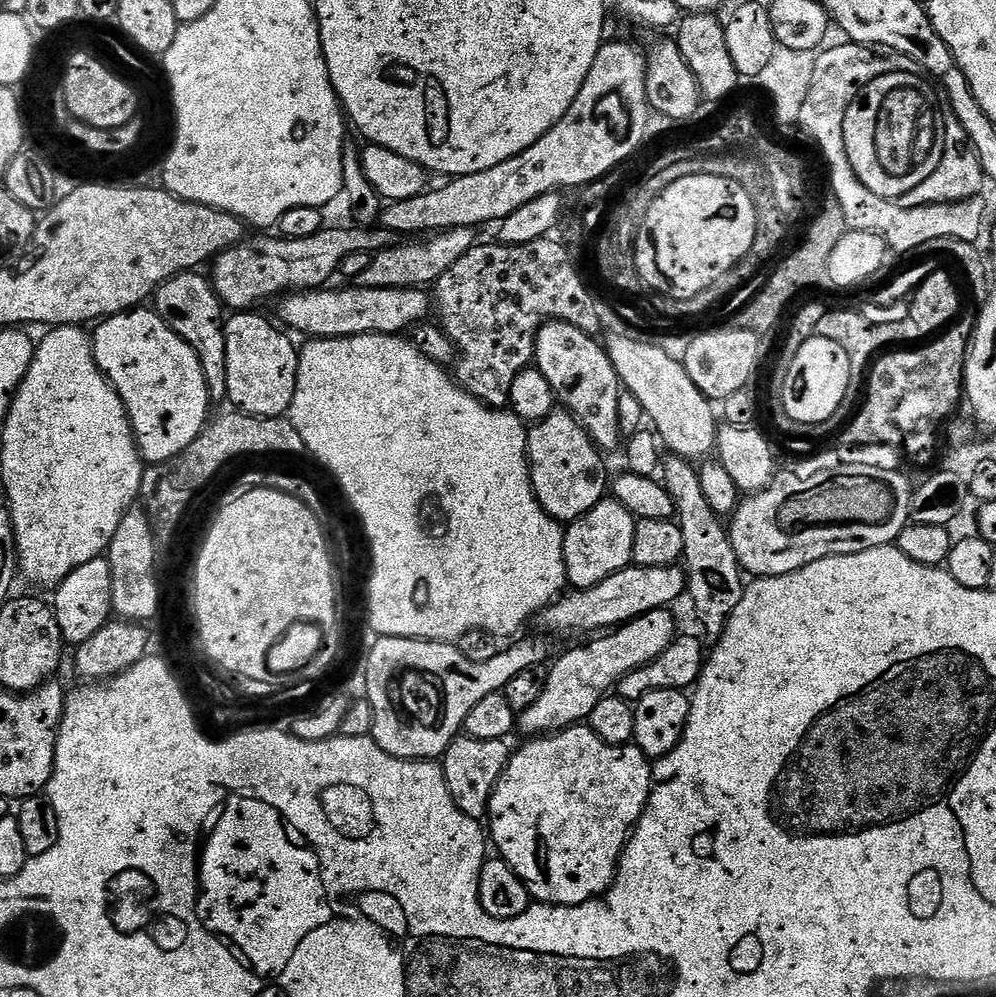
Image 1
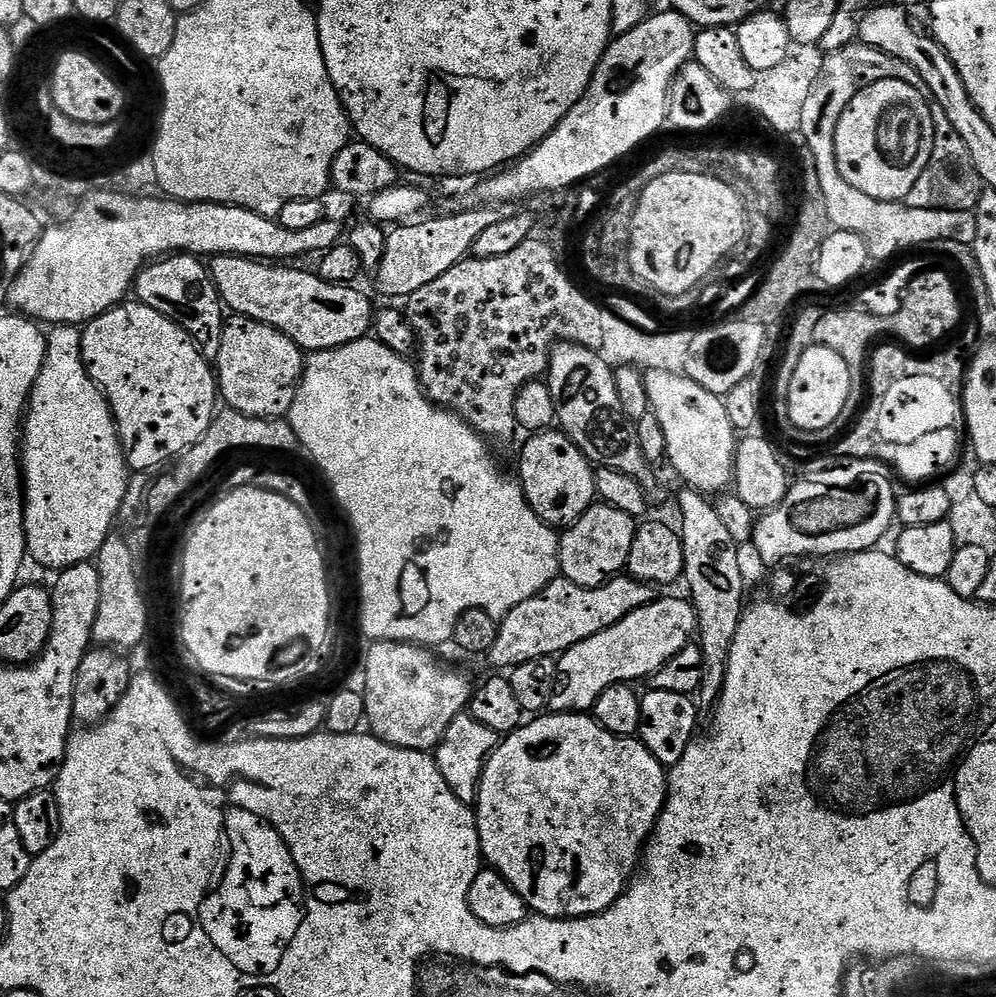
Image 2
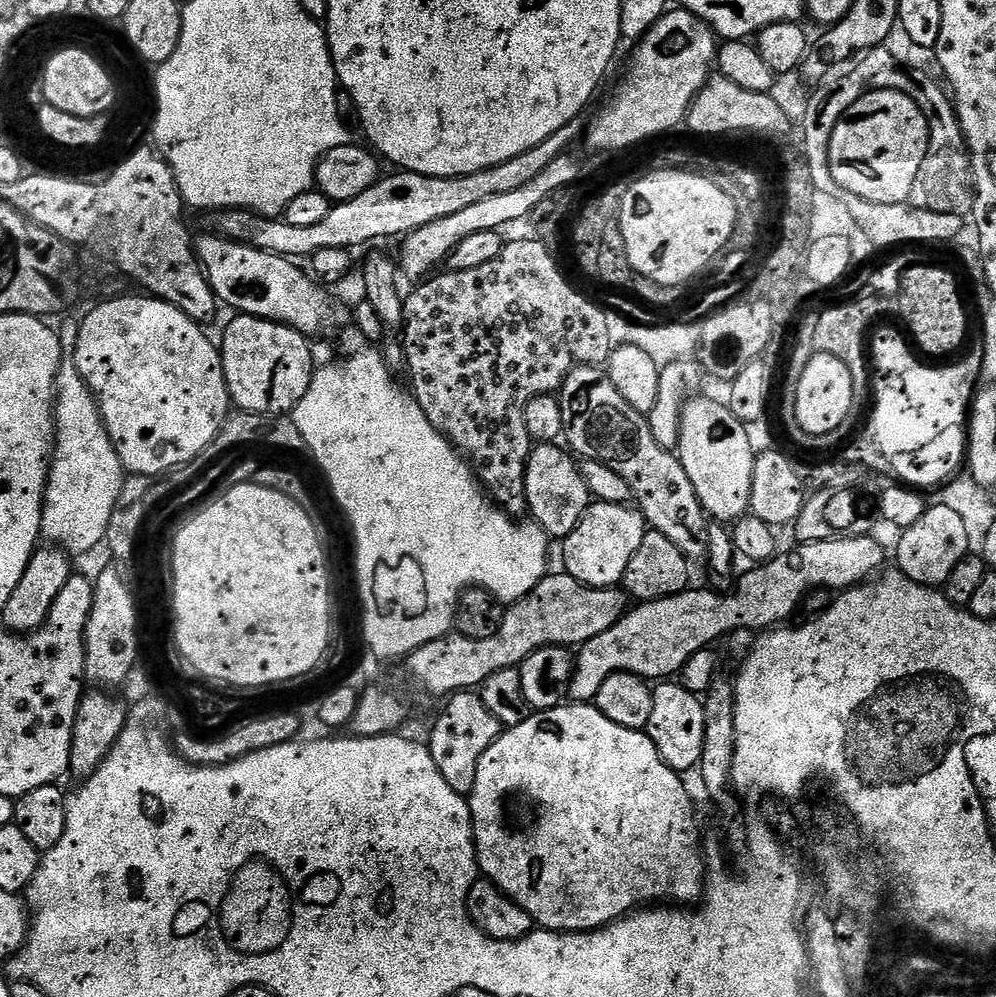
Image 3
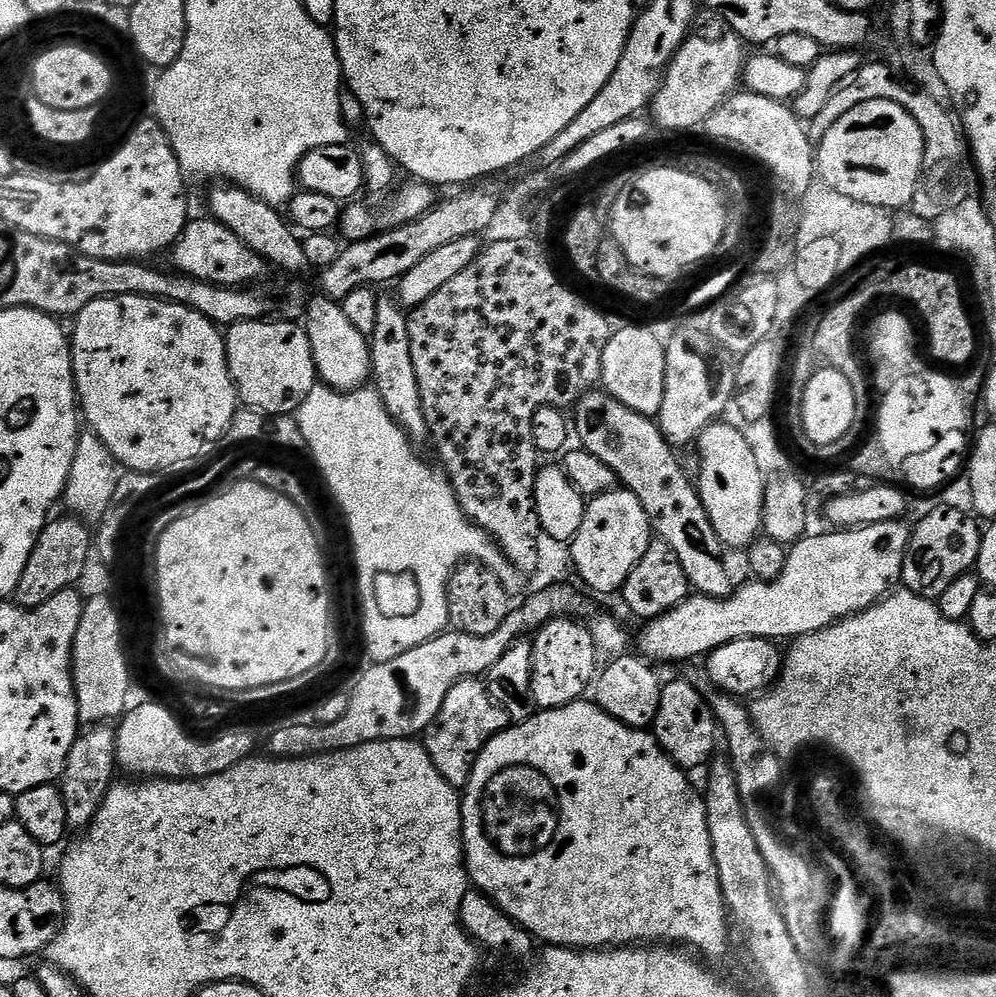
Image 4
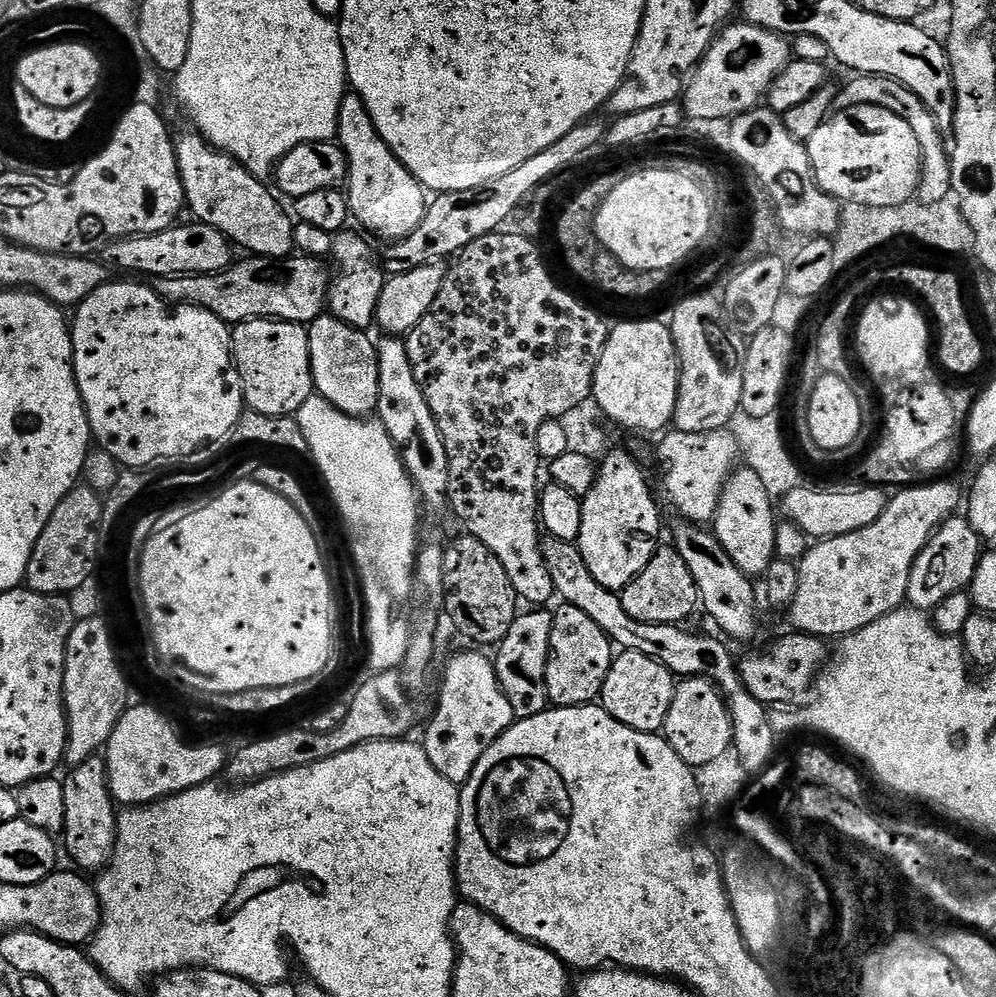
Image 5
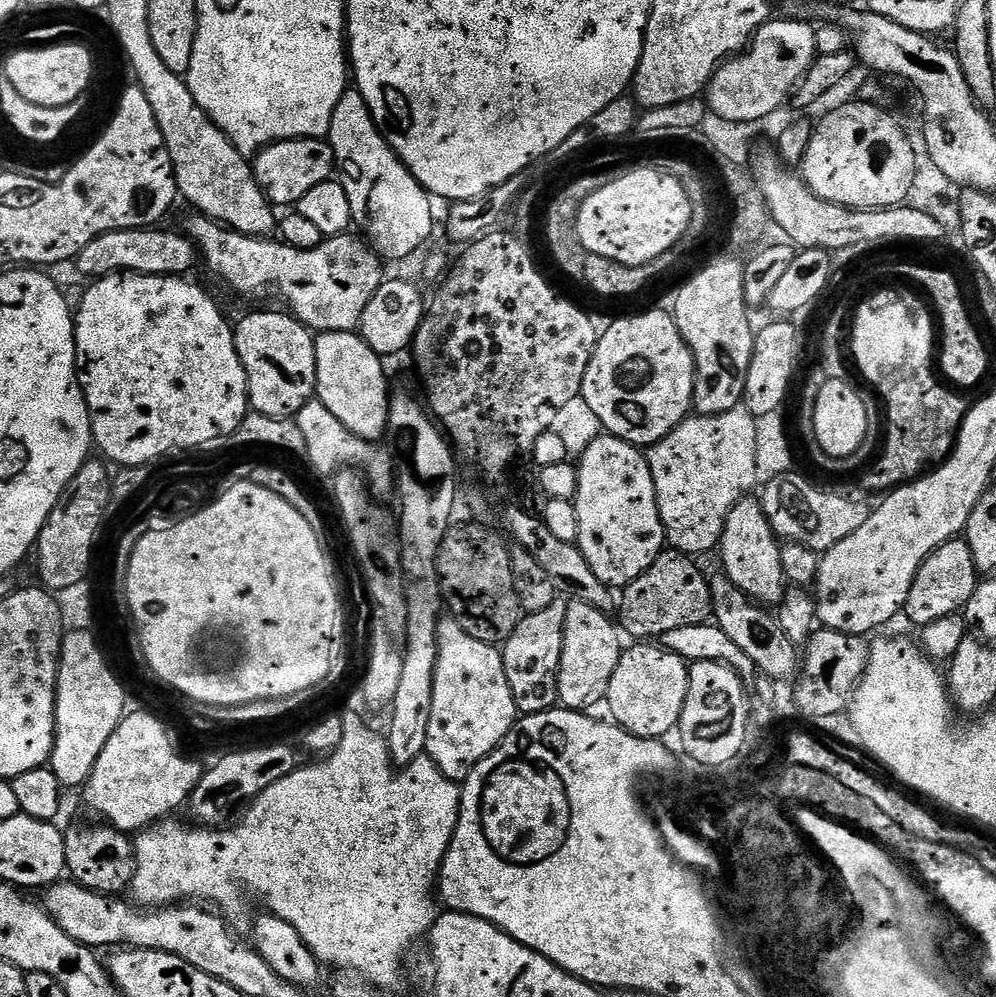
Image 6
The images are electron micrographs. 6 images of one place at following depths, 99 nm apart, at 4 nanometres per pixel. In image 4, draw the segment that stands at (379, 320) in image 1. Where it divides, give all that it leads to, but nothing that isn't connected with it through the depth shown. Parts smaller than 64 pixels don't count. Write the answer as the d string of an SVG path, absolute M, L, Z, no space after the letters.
M215 218L189 219L182 234L170 249L171 256L173 264L171 267L177 273L192 276L202 282L217 284L223 288L242 288L249 282L259 281L256 279L263 274L264 268L266 269L266 261L254 250L250 250L246 242L238 238L238 234L234 234Z

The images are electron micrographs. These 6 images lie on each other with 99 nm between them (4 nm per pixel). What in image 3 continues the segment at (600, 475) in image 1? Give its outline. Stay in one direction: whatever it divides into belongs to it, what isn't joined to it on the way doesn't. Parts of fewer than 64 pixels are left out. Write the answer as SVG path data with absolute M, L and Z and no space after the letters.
M556 442L536 444L526 466L528 512L531 519L552 538L570 535L578 526L590 503L588 487L580 473L579 463L574 459L571 451L563 447L560 449L560 446Z

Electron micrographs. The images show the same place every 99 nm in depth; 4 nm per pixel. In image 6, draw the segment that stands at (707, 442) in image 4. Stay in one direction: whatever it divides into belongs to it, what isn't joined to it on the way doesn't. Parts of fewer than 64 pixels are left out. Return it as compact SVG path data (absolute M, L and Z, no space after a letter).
M752 499L740 500L730 510L718 545L720 560L724 563L722 572L727 576L729 582L738 586L738 590L745 592L757 604L776 606L779 605L786 591L782 558L780 557L782 544L766 518L763 503L759 499Z

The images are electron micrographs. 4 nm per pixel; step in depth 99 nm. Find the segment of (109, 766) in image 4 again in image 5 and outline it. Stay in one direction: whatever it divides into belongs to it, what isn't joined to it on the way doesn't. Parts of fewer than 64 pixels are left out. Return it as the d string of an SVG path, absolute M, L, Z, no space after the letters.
M94 755L86 762L75 765L71 771L62 780L66 801L62 848L63 851L64 848L68 851L68 856L77 864L73 864L77 869L96 874L108 867L116 850L118 804L113 799L111 786L108 784L107 762L103 755Z

